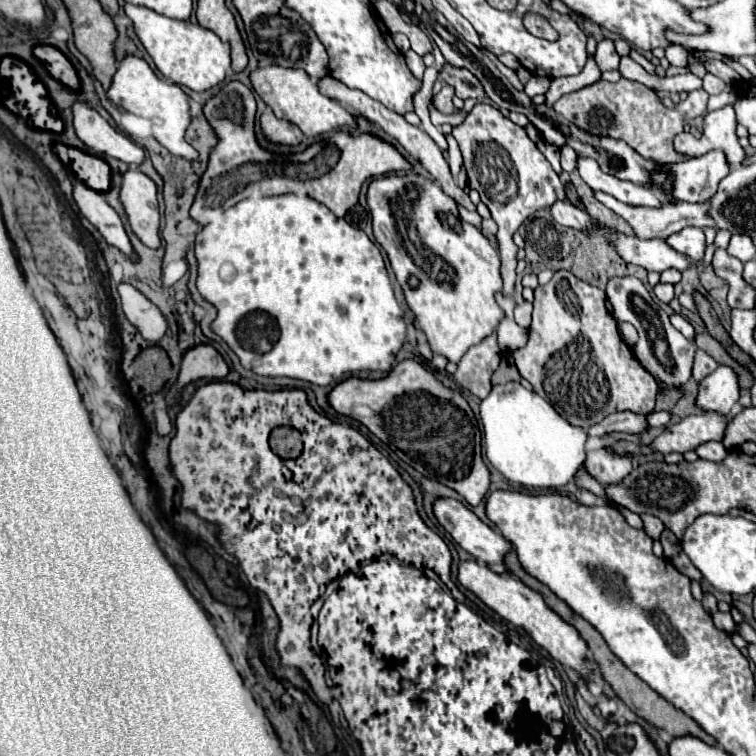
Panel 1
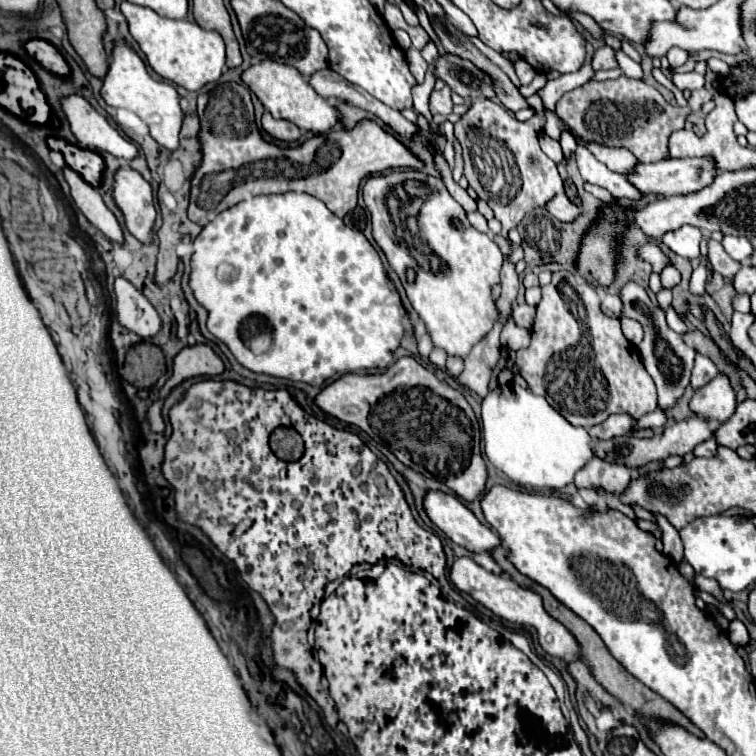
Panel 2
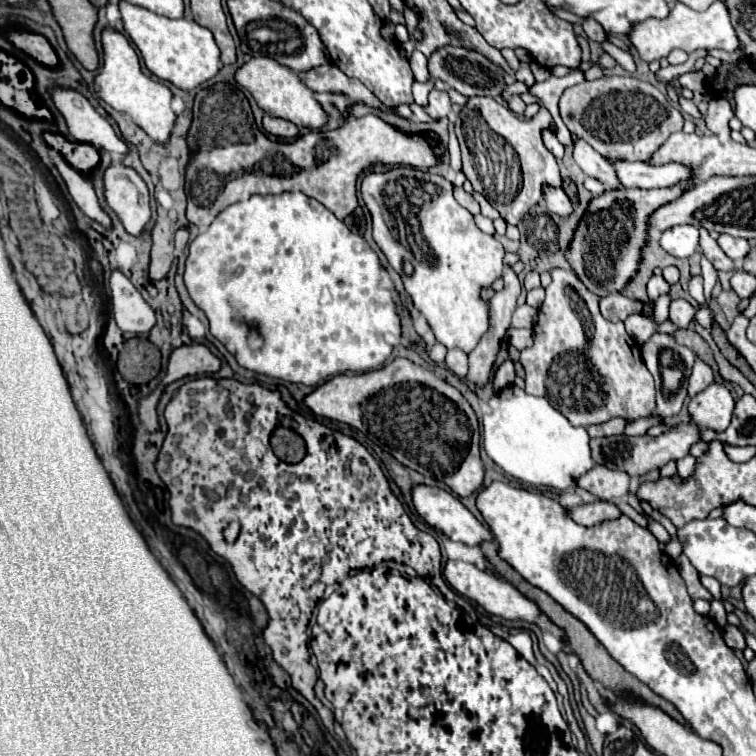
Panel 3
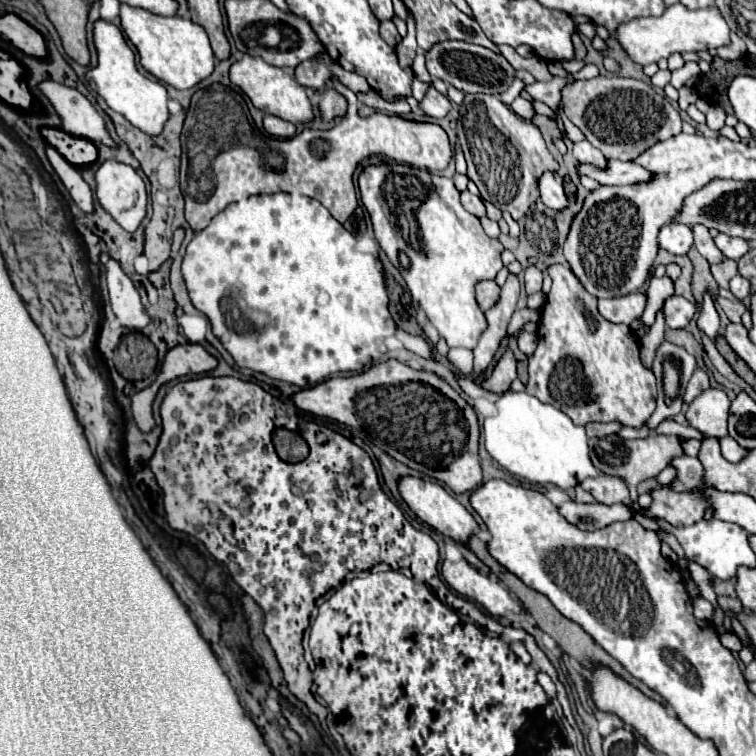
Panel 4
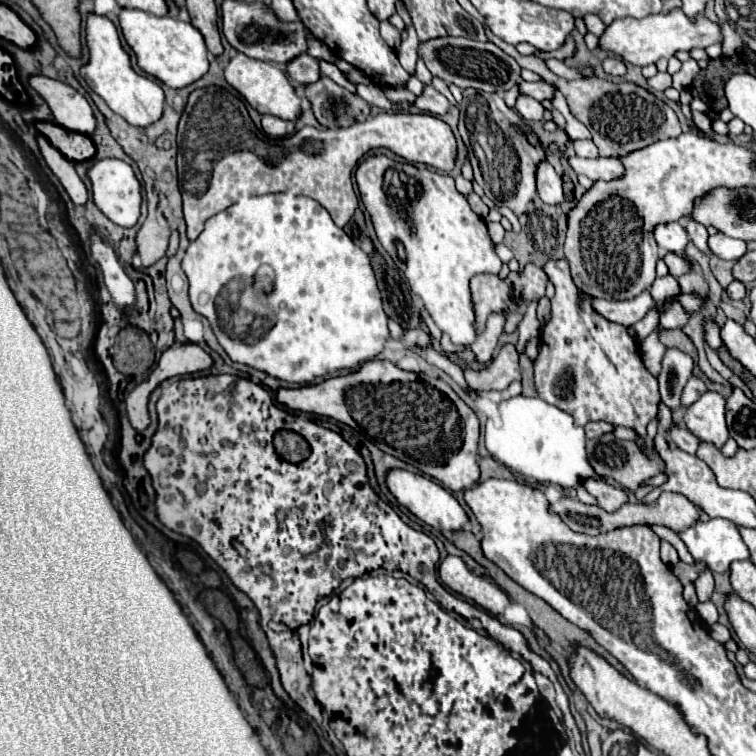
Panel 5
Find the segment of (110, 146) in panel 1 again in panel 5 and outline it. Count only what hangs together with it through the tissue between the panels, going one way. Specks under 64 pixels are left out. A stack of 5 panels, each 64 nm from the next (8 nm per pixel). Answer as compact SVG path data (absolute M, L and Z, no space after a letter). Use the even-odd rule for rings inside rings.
M32 76L30 86L48 102L58 126L88 136L96 132L96 116L92 106L72 86L46 76Z

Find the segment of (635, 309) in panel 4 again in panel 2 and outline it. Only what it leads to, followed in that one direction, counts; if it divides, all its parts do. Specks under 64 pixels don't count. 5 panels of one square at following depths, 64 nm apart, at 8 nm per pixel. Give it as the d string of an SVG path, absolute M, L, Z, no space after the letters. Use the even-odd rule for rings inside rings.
M606 294L604 300L602 300L602 312L612 316L612 318L618 318L620 316L620 298L612 296L612 294Z

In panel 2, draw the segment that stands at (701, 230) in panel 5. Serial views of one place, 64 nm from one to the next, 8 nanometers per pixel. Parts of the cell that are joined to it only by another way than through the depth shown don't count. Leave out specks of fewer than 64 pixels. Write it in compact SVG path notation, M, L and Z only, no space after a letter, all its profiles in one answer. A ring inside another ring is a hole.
M710 240L710 244L708 244L708 258L710 258L710 264L712 264L714 272L718 272L718 274L722 274L726 278L734 280L734 276L740 270L740 262L732 260L726 254L726 250L722 248L722 244L716 242L716 240Z

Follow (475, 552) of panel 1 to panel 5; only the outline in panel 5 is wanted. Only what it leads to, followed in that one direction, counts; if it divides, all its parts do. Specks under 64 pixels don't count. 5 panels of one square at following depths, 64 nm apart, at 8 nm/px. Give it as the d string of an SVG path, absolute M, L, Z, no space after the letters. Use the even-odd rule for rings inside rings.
M392 470L388 474L388 488L402 506L406 506L414 516L418 516L422 522L430 524L432 528L440 530L448 538L452 538L452 534L462 530L464 524L468 522L468 514L458 504L458 500L446 488L442 488L438 482L434 482L426 476L412 474L408 470Z

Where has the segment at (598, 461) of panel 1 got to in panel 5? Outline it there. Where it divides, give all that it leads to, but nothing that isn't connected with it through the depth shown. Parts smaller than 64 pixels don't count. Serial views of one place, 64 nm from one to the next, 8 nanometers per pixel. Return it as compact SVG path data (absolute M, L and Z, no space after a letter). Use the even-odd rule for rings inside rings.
M588 478L588 480L584 480L582 486L598 500L598 506L608 512L614 512L616 508L620 508L620 504L628 502L628 492L624 488L608 484L604 480Z

